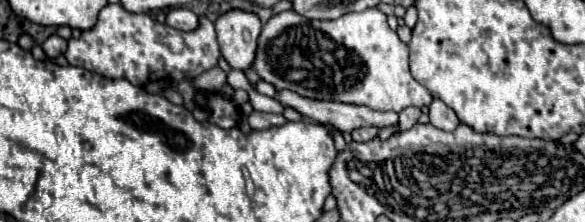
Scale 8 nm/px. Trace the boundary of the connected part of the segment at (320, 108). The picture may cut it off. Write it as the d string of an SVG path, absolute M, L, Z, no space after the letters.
M264 80L258 82L256 90L260 94L266 94L266 96L272 96L272 98L280 100L284 106L296 108L300 114L308 116L314 122L328 122L342 132L352 132L352 130L364 128L364 126L386 128L386 126L398 124L398 114L394 111L381 112L380 110L372 110L368 106L310 100L310 98L302 98L302 96L290 92L290 90L276 92L274 86L264 82Z

